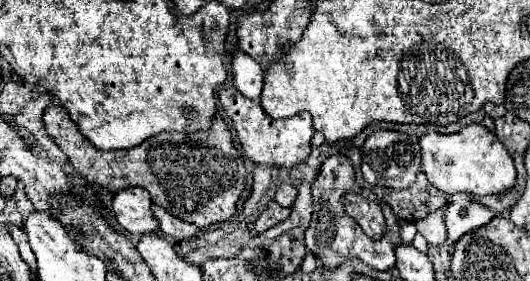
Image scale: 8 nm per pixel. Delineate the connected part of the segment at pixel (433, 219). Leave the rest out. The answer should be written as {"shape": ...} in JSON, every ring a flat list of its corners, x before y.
{"shape":[[441,209,429,213,425,219,419,219,415,223,415,227,431,245,441,245,447,239,447,229,443,225,443,211]]}

